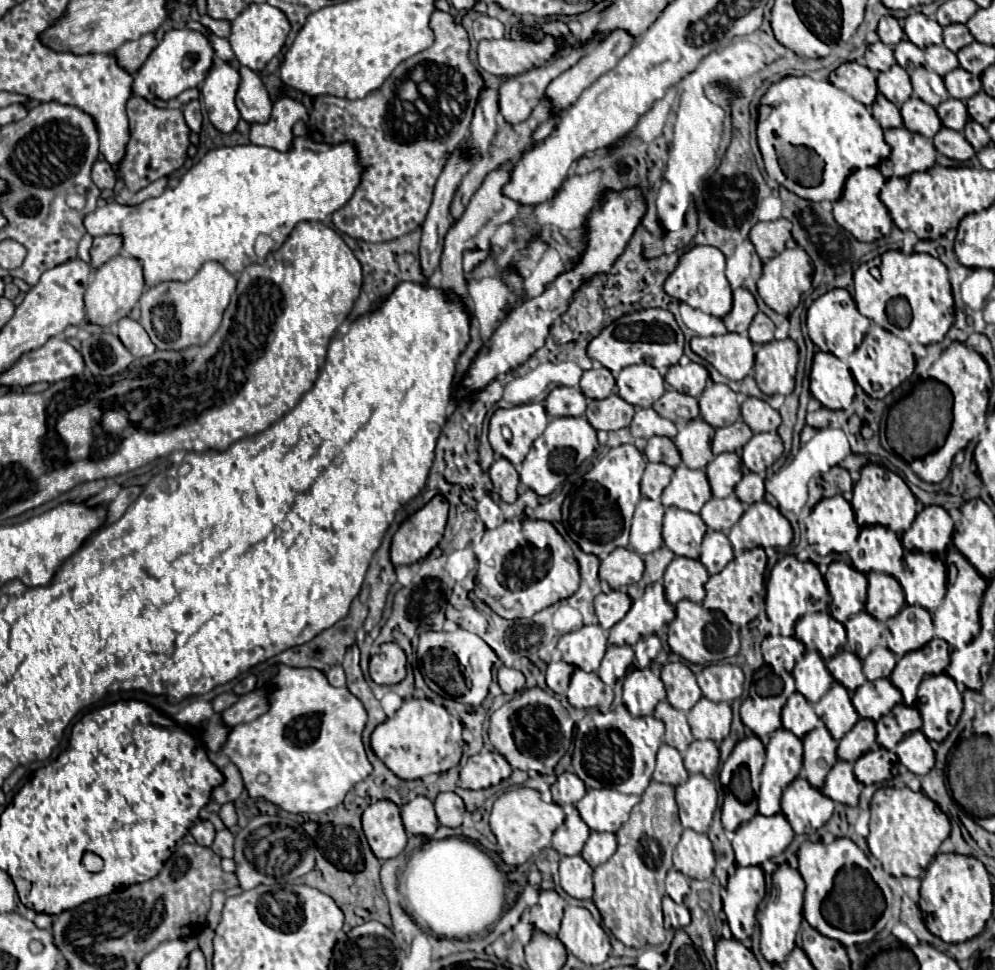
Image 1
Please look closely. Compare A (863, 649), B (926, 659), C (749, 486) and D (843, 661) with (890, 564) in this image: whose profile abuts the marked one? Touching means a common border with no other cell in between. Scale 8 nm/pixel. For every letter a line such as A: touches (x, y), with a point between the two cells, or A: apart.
A: apart
B: apart
C: apart
D: apart

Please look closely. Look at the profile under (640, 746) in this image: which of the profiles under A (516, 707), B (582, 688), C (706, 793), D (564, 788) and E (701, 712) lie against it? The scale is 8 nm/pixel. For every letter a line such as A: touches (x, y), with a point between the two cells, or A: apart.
A: touches (572, 742)
B: touches (598, 709)
C: apart
D: touches (579, 777)
E: apart

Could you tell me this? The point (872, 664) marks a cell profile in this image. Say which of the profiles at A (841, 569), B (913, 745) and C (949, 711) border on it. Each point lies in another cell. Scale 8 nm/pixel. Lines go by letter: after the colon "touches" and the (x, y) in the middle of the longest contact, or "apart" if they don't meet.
A: apart
B: apart
C: apart

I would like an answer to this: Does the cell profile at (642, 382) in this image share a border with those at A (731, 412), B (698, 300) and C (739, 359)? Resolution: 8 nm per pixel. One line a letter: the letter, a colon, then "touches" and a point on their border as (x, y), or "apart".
A: apart
B: apart
C: apart

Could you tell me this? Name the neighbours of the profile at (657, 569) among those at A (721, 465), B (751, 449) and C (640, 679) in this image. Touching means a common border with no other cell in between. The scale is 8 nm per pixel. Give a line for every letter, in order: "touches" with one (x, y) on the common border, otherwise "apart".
A: apart
B: apart
C: apart

